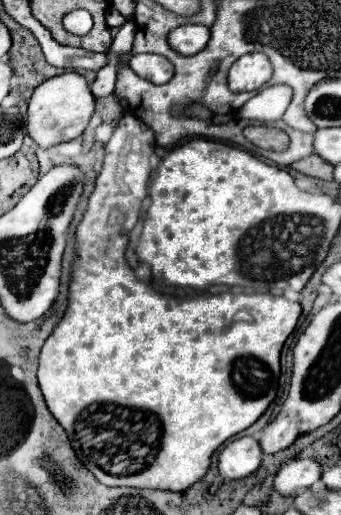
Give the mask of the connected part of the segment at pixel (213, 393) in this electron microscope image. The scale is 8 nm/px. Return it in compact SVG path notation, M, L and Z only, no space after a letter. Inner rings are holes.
M125 114L119 120L111 140L105 144L103 170L97 176L95 188L89 196L89 208L75 230L75 258L71 264L69 304L61 322L55 326L41 348L37 378L47 406L57 422L65 428L77 458L95 474L97 480L101 480L101 484L181 492L205 476L209 470L211 454L227 438L249 428L273 402L277 394L281 348L297 326L301 304L273 294L221 292L217 296L165 296L135 276L125 260L125 248L129 244L129 230L133 230L137 224L141 202L147 196L147 182L151 176L149 156L153 146L153 130L131 114ZM113 206L123 210L123 226L107 226L105 218ZM251 316L255 318L253 344L251 330L247 330L247 340L243 340L243 336L241 340L237 336L237 342L229 340L229 334L233 332L223 332L223 328L241 320L251 322ZM153 434L161 434L159 452L145 468L141 468L141 458L145 458L153 446L147 442L147 438L151 440Z

